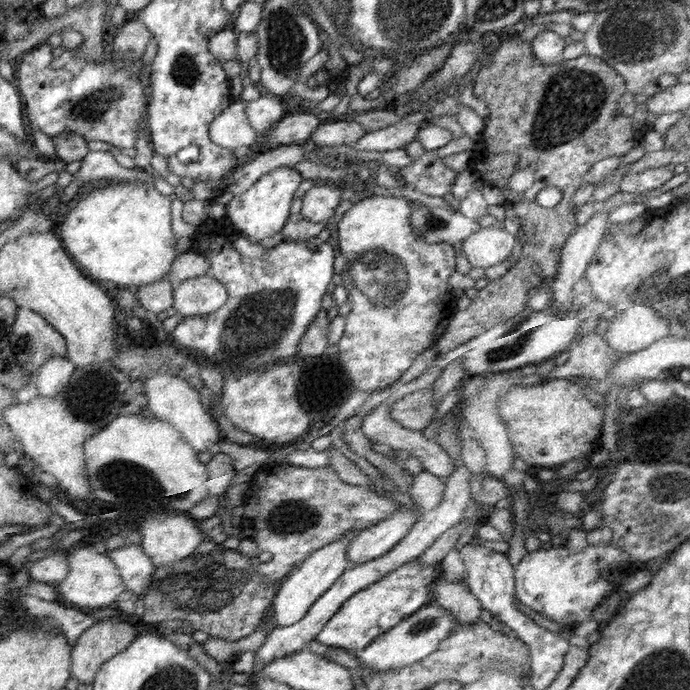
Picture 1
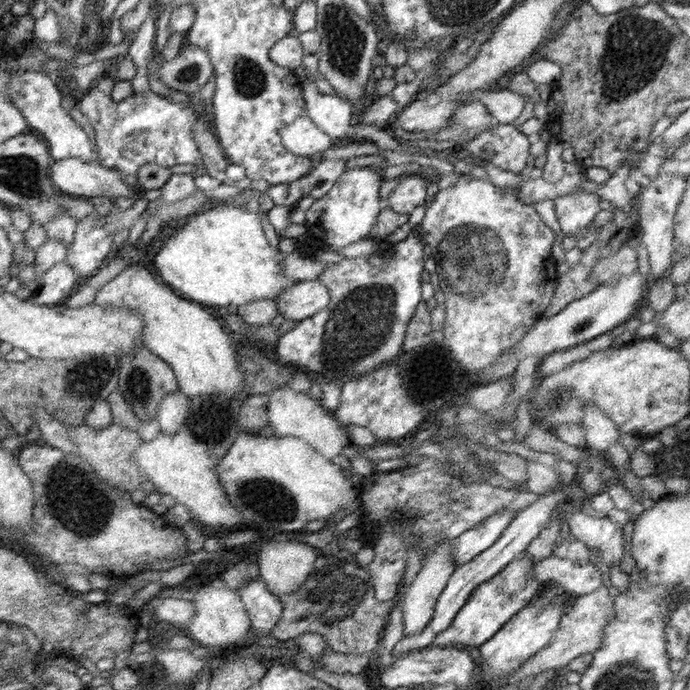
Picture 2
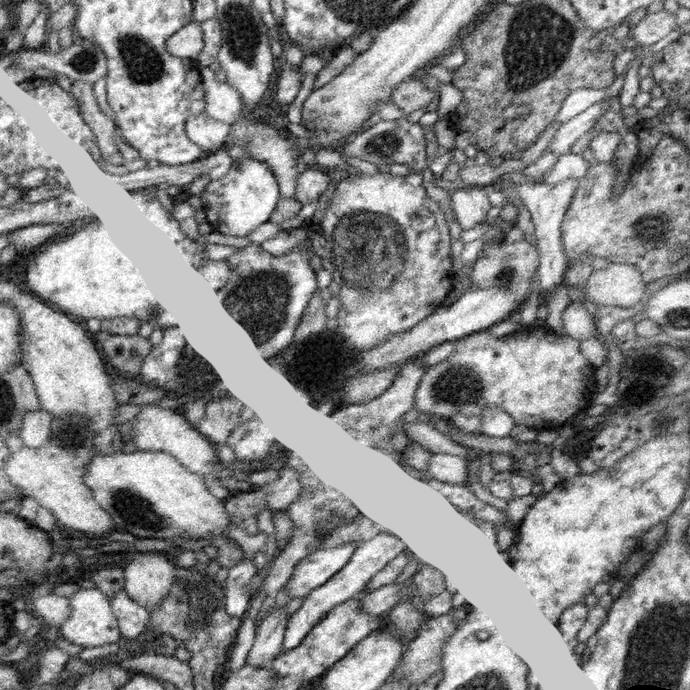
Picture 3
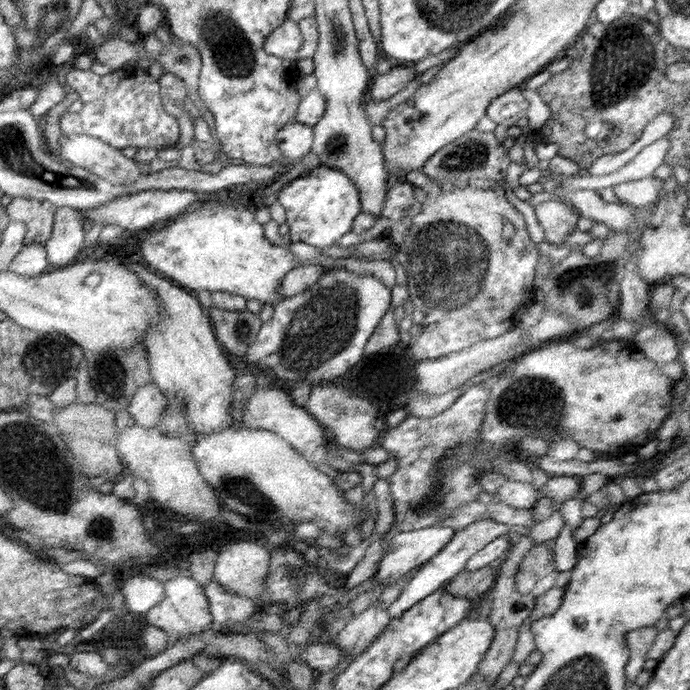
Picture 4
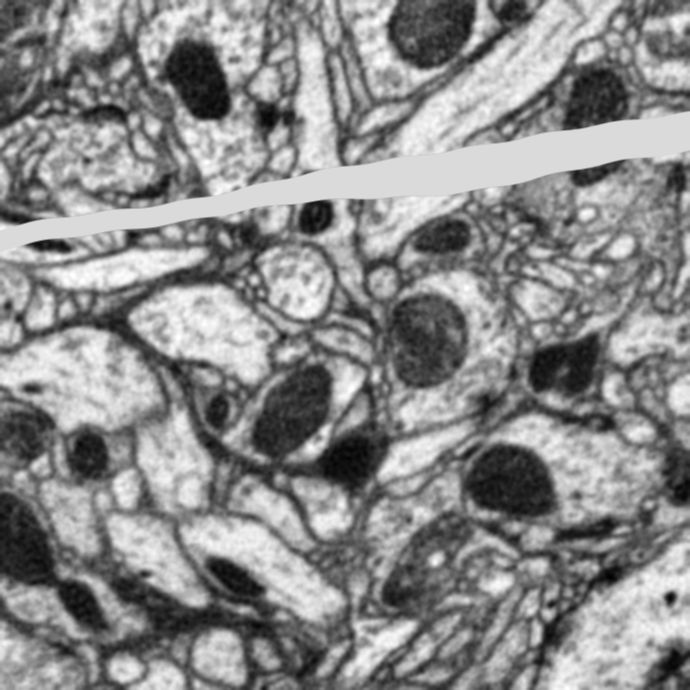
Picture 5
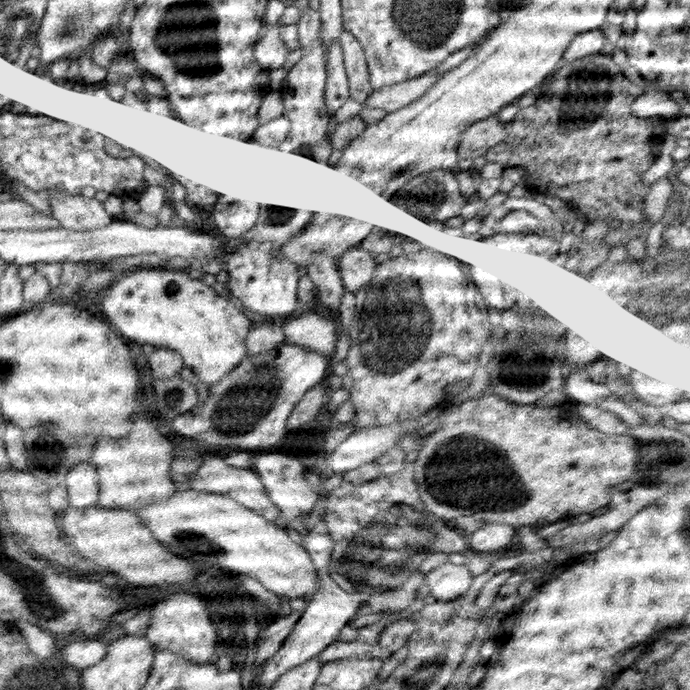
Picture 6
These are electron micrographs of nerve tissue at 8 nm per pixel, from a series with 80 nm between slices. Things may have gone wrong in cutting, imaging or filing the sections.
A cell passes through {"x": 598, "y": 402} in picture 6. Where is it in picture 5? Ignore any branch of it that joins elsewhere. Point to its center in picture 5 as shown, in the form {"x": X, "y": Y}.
{"x": 613, "y": 389}

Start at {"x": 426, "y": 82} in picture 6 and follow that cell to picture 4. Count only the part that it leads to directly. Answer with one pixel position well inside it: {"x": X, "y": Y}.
{"x": 385, "y": 86}

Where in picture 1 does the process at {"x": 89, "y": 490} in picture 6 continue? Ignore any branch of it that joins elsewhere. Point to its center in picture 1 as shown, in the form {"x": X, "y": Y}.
{"x": 52, "y": 380}

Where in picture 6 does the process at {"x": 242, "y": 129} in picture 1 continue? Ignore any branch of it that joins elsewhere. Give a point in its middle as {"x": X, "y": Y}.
{"x": 235, "y": 214}

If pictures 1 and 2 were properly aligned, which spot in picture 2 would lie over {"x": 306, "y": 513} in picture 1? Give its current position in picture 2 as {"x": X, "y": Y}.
{"x": 415, "y": 512}

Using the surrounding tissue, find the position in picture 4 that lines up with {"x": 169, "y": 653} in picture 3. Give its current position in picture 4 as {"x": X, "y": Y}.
{"x": 259, "y": 631}

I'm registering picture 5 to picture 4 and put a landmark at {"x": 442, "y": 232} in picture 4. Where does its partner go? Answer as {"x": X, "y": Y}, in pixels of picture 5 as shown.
{"x": 421, "y": 305}

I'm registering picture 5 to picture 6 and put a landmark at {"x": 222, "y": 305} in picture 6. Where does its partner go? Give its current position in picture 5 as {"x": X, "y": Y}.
{"x": 258, "y": 318}

